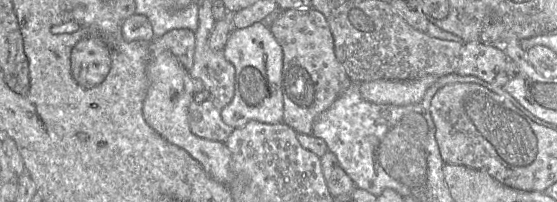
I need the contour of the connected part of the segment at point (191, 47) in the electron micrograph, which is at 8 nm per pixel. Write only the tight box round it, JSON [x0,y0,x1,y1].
[148,30,196,71]

